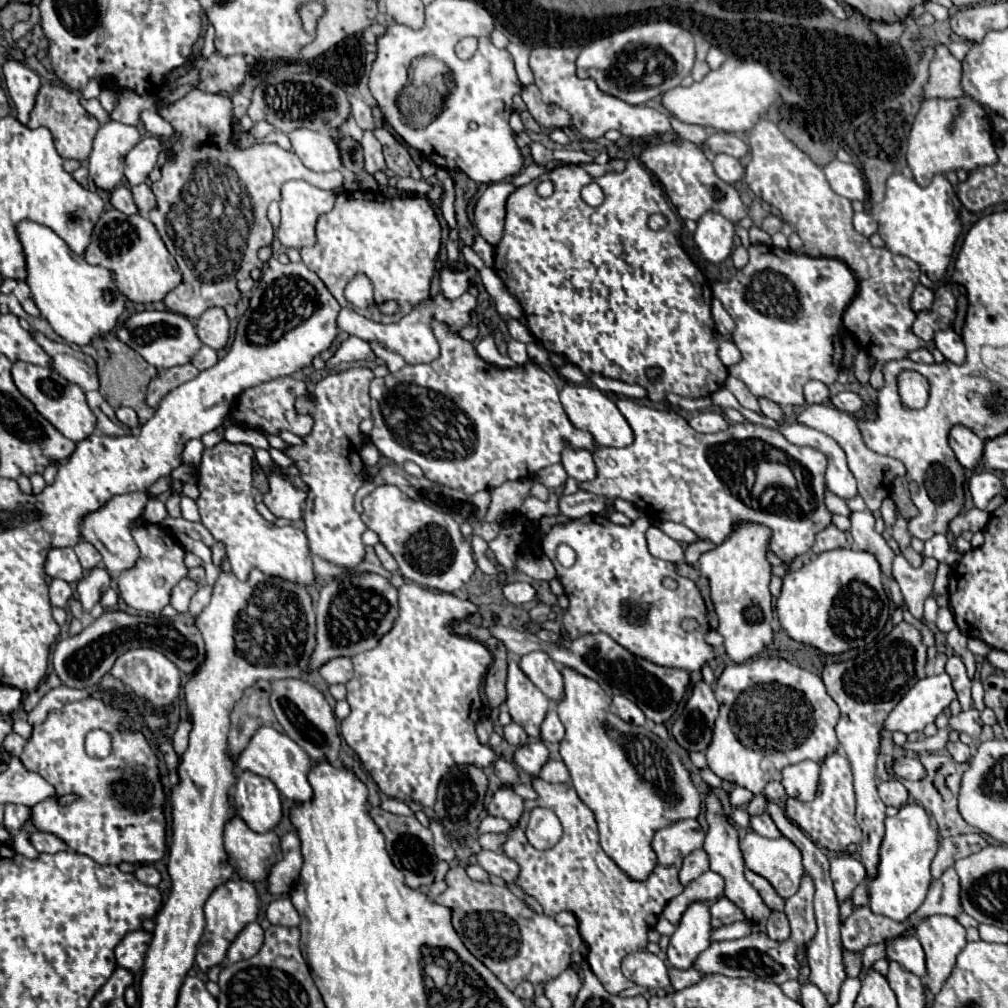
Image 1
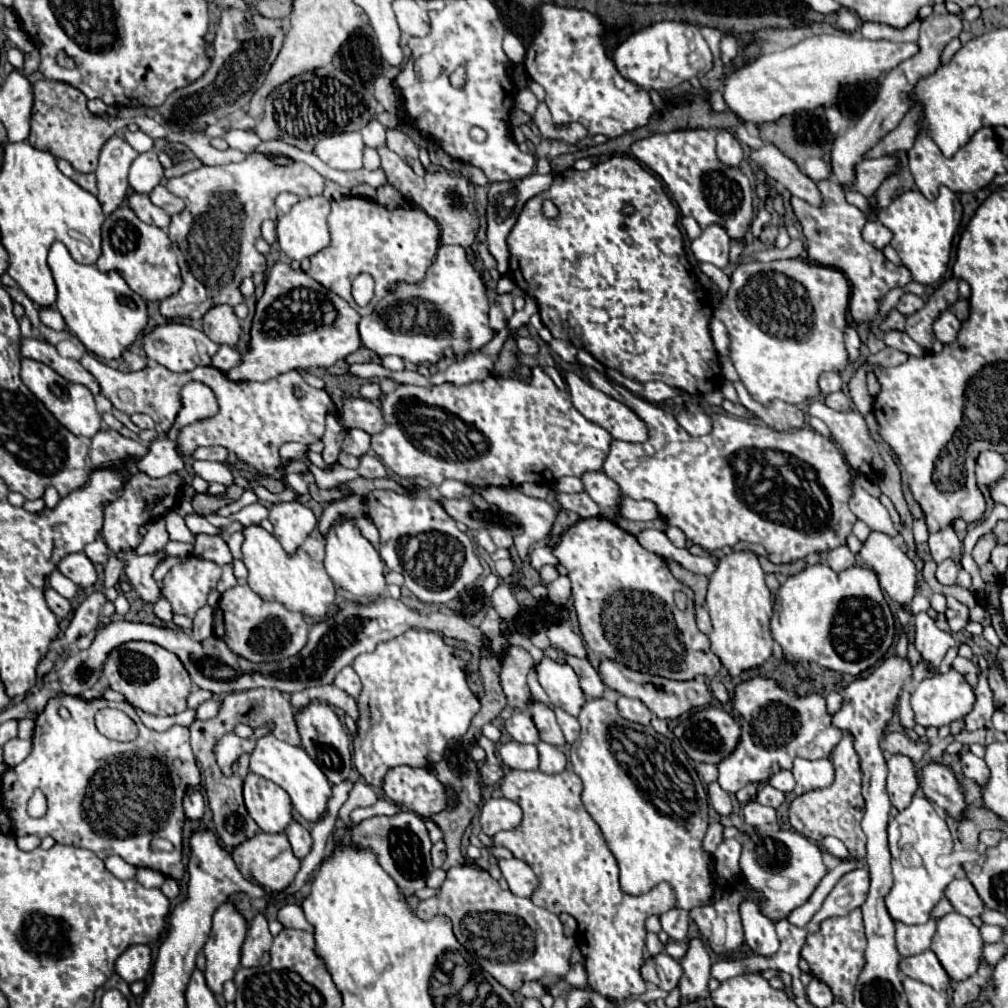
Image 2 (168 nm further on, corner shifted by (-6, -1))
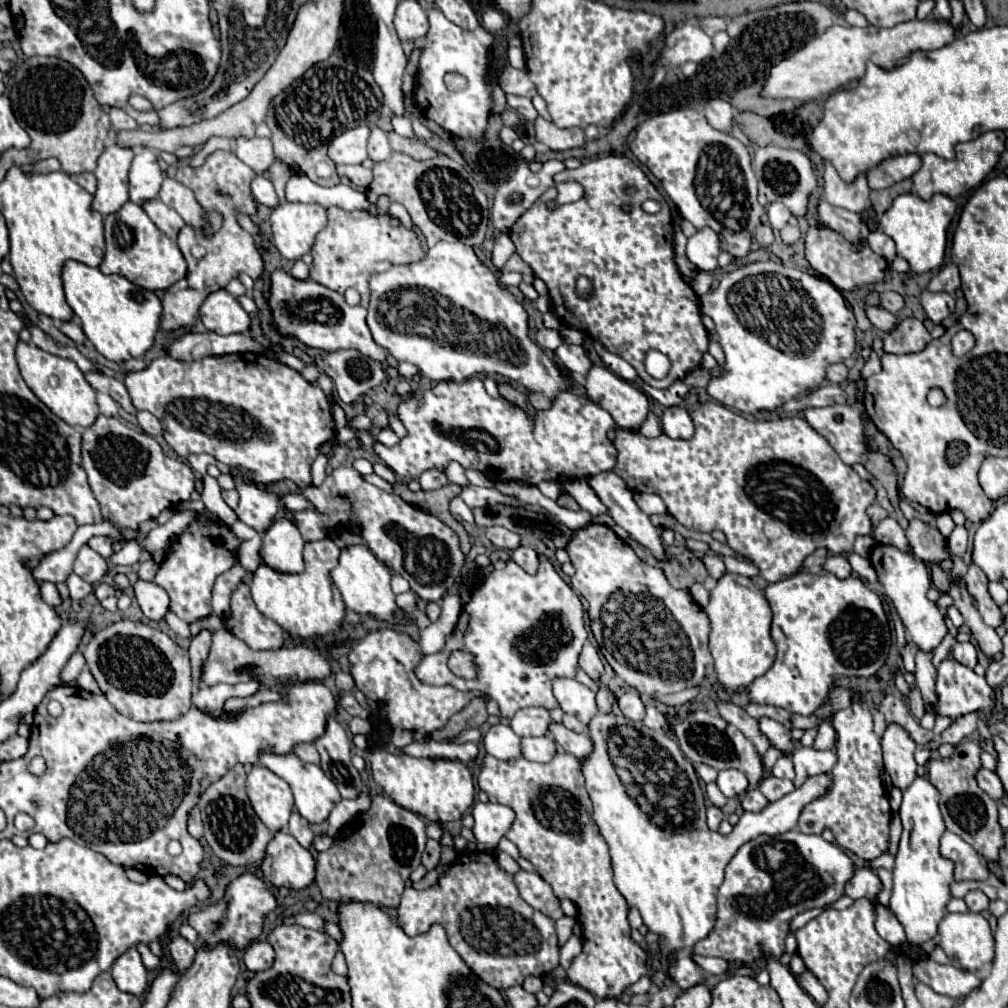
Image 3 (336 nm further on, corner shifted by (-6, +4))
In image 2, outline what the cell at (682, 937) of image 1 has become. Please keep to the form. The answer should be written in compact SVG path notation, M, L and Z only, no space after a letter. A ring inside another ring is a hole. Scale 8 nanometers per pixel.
M691 939L687 955L679 963L685 971L679 983L681 1003L691 1003L691 1001L709 997L711 957L705 943L701 943L701 939Z

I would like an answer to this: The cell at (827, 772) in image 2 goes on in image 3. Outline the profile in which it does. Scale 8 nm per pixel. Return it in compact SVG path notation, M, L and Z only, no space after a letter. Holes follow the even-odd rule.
M797 748L793 752L793 764L795 764L795 786L801 786L807 778L827 774L837 764L837 754L833 750L813 750L813 748Z

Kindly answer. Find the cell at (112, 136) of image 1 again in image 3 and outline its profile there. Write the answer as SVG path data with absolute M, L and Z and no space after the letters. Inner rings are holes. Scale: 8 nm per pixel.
M109 144L103 154L99 156L95 178L97 178L97 192L93 200L93 208L103 216L117 212L127 200L127 172L133 160L131 148L121 148L119 144Z

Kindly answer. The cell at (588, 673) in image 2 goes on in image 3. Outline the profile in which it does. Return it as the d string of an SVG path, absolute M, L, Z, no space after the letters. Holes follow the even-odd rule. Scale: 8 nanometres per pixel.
M597 680L597 686L599 686L599 690L597 690L597 706L599 706L599 710L601 712L611 712L615 698L613 698L609 686L603 684L601 680Z

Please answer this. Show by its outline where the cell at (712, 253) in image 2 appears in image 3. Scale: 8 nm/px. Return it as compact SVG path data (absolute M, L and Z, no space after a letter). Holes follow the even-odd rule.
M709 228L699 230L687 242L687 258L699 270L715 270L719 252L721 252L719 234L715 230L709 230Z

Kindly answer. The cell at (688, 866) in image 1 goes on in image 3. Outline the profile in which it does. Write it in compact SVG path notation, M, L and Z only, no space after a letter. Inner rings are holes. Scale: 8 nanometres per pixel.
M715 806L707 808L707 826L709 826L711 830L719 830L719 824L721 824L723 818L725 818L725 816L723 816L723 812L721 812L719 808L715 808Z

